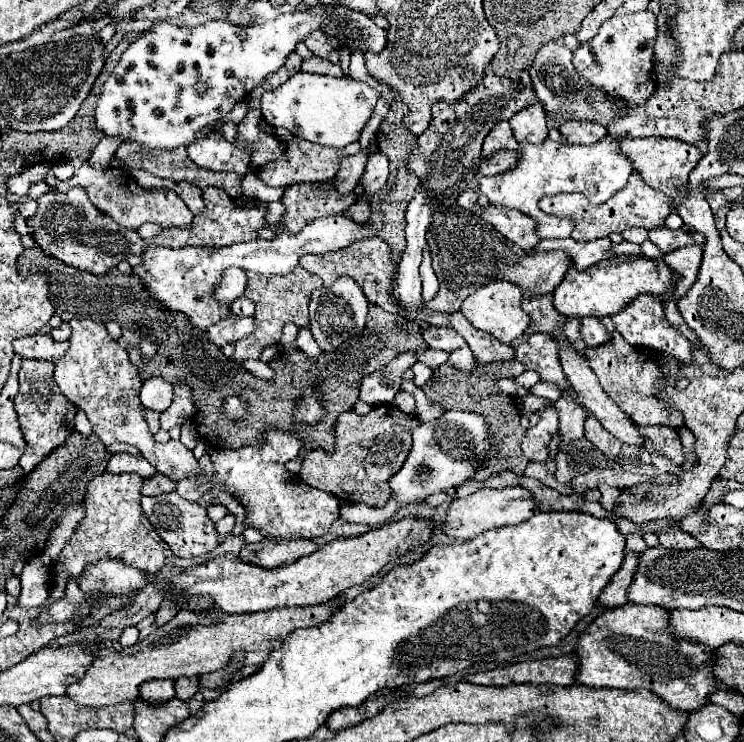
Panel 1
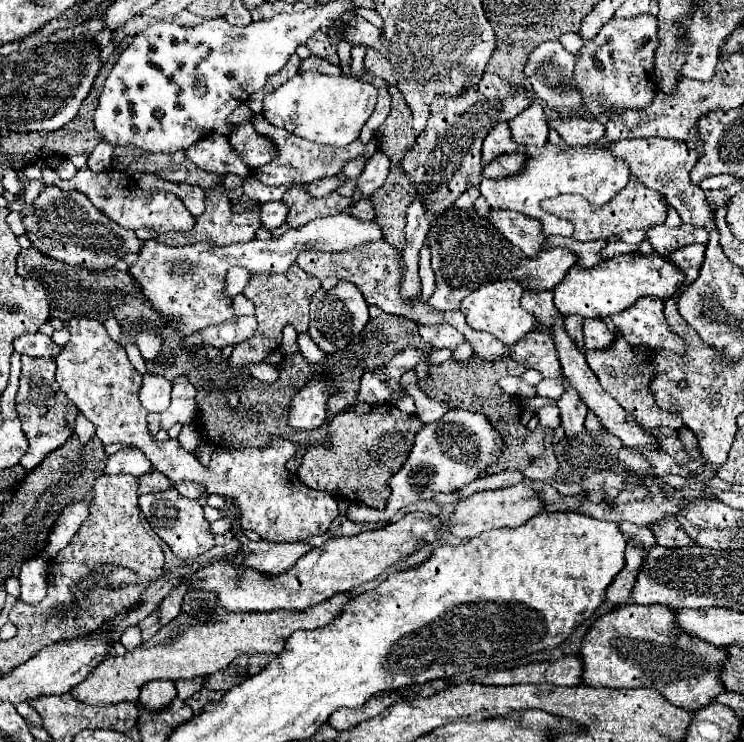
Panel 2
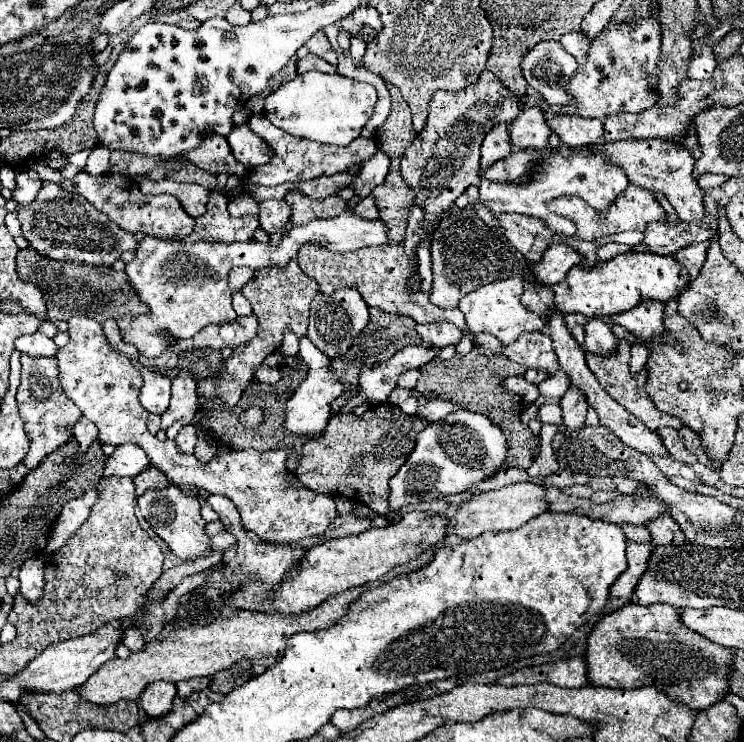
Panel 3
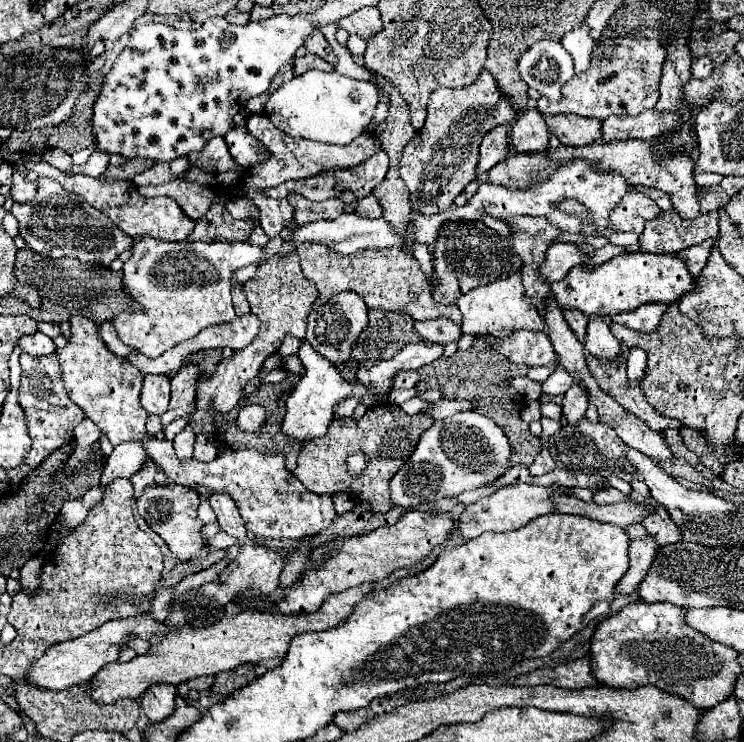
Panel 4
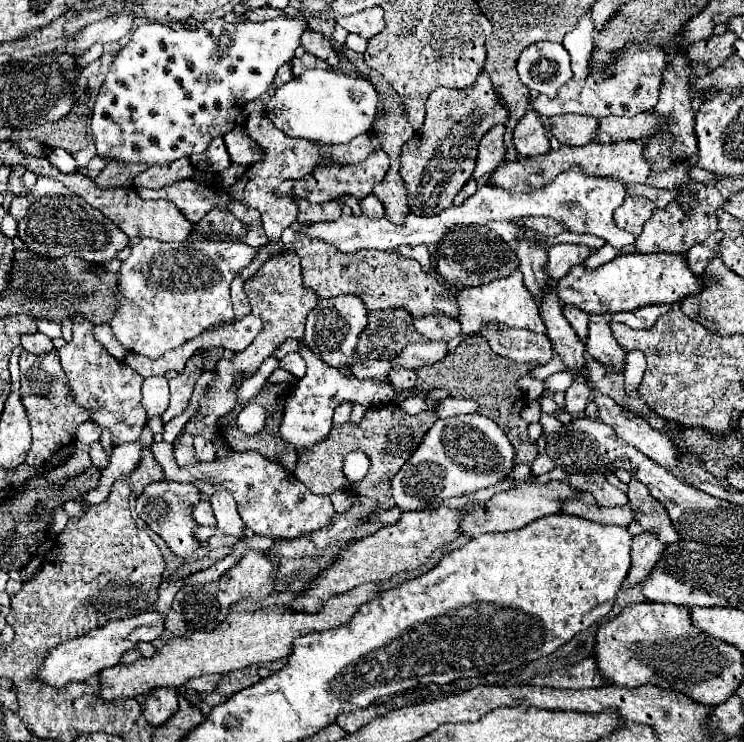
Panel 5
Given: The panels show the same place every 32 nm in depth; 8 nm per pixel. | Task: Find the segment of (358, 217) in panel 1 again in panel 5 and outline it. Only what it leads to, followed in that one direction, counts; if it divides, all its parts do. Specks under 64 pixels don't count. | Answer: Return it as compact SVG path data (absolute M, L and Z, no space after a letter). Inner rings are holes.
M374 194L360 200L360 210L368 218L382 218L384 216L384 206L380 204L380 200L376 200Z

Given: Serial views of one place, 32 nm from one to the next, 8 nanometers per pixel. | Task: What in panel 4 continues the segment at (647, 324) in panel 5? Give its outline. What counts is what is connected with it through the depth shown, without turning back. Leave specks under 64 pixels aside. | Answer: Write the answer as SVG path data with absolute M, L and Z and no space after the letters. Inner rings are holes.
M648 302L648 304L642 304L640 308L632 310L632 312L622 312L620 316L612 316L612 322L618 322L634 332L656 332L658 324L660 324L660 318L664 314L664 310L668 308L668 304L662 304L662 302Z

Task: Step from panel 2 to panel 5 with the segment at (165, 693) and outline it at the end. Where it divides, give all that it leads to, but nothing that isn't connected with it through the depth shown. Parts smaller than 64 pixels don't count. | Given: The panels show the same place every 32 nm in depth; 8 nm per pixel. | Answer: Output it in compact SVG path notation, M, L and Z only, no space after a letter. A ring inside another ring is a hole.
M154 688L146 702L144 702L144 716L150 726L160 726L164 724L174 712L176 712L176 702L178 692L176 688Z

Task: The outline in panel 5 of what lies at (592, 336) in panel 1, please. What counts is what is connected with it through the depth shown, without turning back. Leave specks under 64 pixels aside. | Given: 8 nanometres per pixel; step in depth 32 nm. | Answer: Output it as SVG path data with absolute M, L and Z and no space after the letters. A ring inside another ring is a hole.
M590 322L588 324L588 338L586 338L586 352L596 358L598 362L620 370L624 366L624 350L616 342L606 322Z

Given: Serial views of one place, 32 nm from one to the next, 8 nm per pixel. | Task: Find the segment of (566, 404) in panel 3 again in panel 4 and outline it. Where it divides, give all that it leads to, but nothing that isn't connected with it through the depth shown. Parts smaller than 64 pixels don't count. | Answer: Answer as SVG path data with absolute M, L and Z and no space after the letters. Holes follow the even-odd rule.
M572 384L562 400L562 416L568 424L578 424L588 408L588 394L580 384Z

